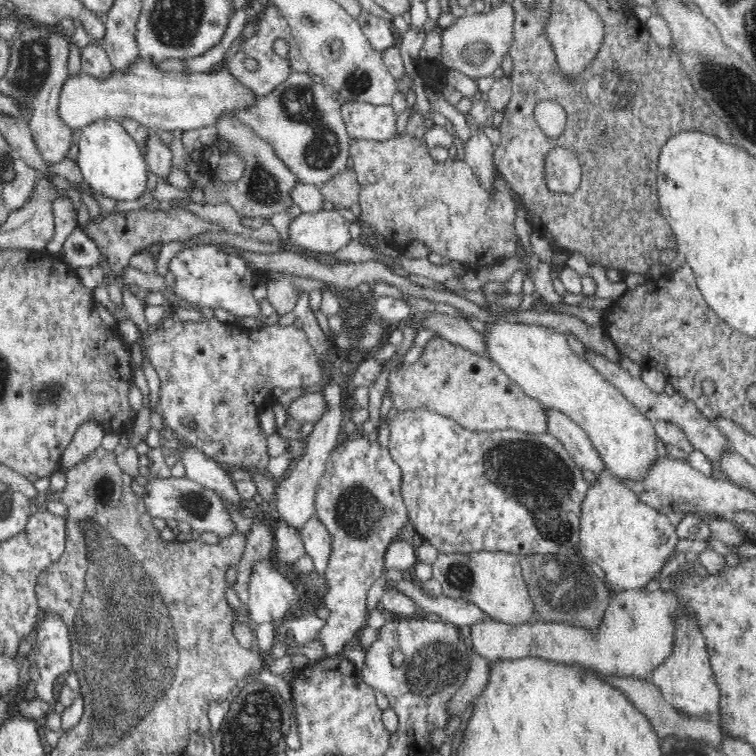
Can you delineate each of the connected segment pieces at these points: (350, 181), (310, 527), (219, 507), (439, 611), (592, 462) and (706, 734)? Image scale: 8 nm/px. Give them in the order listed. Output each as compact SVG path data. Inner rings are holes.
M346 169L319 186L319 189L324 200L332 202L337 209L350 209L354 202L359 202L361 186L357 174L352 169Z
M311 517L301 528L301 538L305 553L310 555L313 560L314 570L324 573L332 549L332 540L328 529L318 521L317 517Z
M174 476L167 480L151 479L146 486L146 490L148 492L144 494L143 504L154 519L186 521L198 533L212 533L216 541L237 533L234 522L232 522L232 518L228 514L228 506L222 498L212 490L188 479L187 476L180 479L176 479Z
M400 579L400 581L388 581L385 588L395 588L402 594L407 594L408 598L414 601L417 609L422 609L423 614L434 613L441 617L443 621L460 626L474 625L475 623L490 620L486 613L462 598L450 598L442 594L433 597L426 593L421 584L416 584L411 579Z
M556 409L543 410L547 416L547 432L558 439L567 450L565 457L580 469L590 470L596 475L606 471L605 464L595 452L587 435L563 412Z
M601 675L610 686L625 692L623 695L651 722L654 732L660 737L666 736L678 738L694 738L694 741L700 741L704 745L710 745L715 750L721 749L722 733L719 732L720 726L709 721L702 721L699 718L684 716L676 711L670 703L666 702L660 689L653 683L647 682L645 678L639 677L619 677L616 675Z

